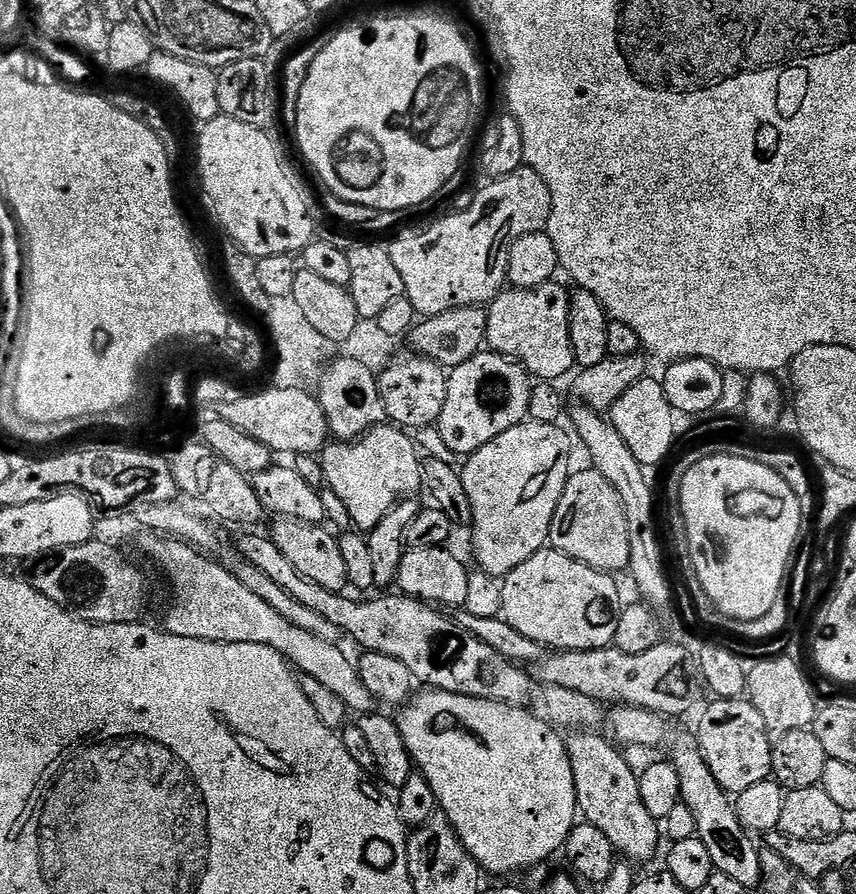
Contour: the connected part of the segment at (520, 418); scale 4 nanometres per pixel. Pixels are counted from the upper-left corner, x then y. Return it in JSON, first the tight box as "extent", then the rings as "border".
{"extent":[438,350,533,458],"border":[[[482,350],[474,358],[451,369],[448,372],[446,406],[442,406],[442,418],[438,425],[446,446],[450,446],[450,450],[454,450],[457,457],[467,458],[482,446],[486,446],[486,442],[498,438],[498,434],[525,423],[533,383],[533,377],[515,360],[491,350]]]}

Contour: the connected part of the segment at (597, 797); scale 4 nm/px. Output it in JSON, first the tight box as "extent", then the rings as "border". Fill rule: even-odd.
{"extent":[566,730,662,866],"border":[[[576,730],[566,740],[570,766],[574,774],[576,807],[579,815],[587,823],[598,826],[598,830],[602,830],[602,834],[606,834],[606,838],[610,838],[610,842],[616,848],[617,853],[625,861],[636,866],[648,864],[655,858],[656,851],[660,848],[660,840],[662,841],[661,825],[652,817],[650,810],[646,810],[646,806],[642,806],[642,790],[640,789],[637,769],[634,770],[628,765],[627,758],[620,753],[623,751],[611,739],[608,739],[609,741],[603,740],[602,737],[595,736],[592,732],[595,731]]]}

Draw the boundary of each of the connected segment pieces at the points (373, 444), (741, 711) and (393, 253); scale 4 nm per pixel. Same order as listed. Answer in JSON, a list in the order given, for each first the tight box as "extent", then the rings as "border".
[{"extent":[322,426,422,534],"border":[[[399,426],[372,428],[355,442],[332,442],[322,453],[323,483],[340,499],[355,527],[367,534],[395,504],[422,488],[422,456],[418,444]]]},{"extent":[698,700,772,794],"border":[[[717,700],[700,716],[700,736],[698,743],[706,758],[706,766],[710,766],[710,774],[718,778],[718,786],[722,786],[729,794],[739,794],[742,790],[750,790],[758,782],[769,779],[772,775],[772,745],[766,722],[762,722],[762,714],[754,710],[747,700]]]},{"extent":[386,167,550,318],"border":[[[513,167],[506,178],[485,183],[485,188],[473,195],[471,204],[452,216],[439,217],[425,232],[413,236],[400,236],[387,241],[386,247],[398,274],[402,274],[404,295],[414,306],[414,310],[424,318],[437,316],[455,308],[475,308],[487,306],[500,295],[508,279],[508,259],[510,246],[526,234],[543,232],[550,218],[550,190],[533,168]]]}]

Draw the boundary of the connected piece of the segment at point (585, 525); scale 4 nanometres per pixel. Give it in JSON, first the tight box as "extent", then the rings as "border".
{"extent":[548,466,630,574],"border":[[[591,466],[585,468],[585,472],[576,470],[569,475],[558,510],[554,510],[548,539],[551,547],[594,570],[620,574],[630,565],[630,534],[624,503],[602,473]]]}

